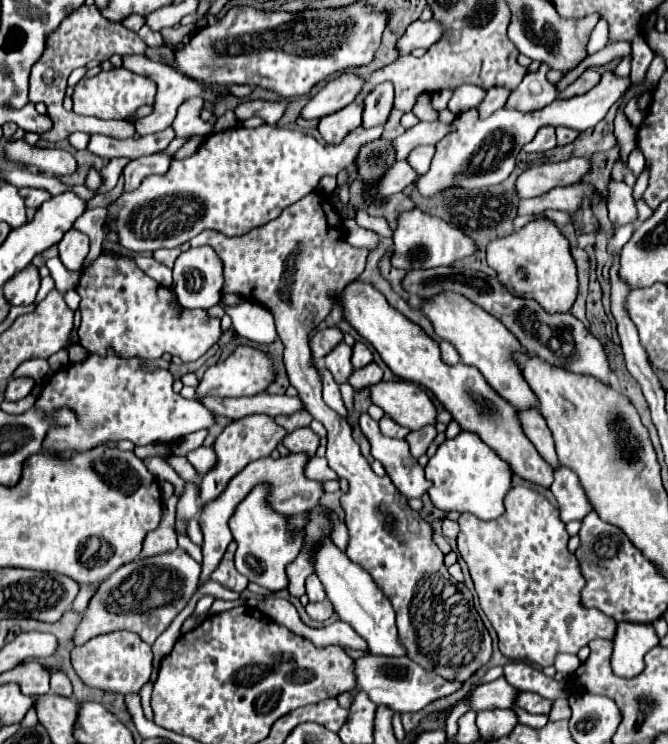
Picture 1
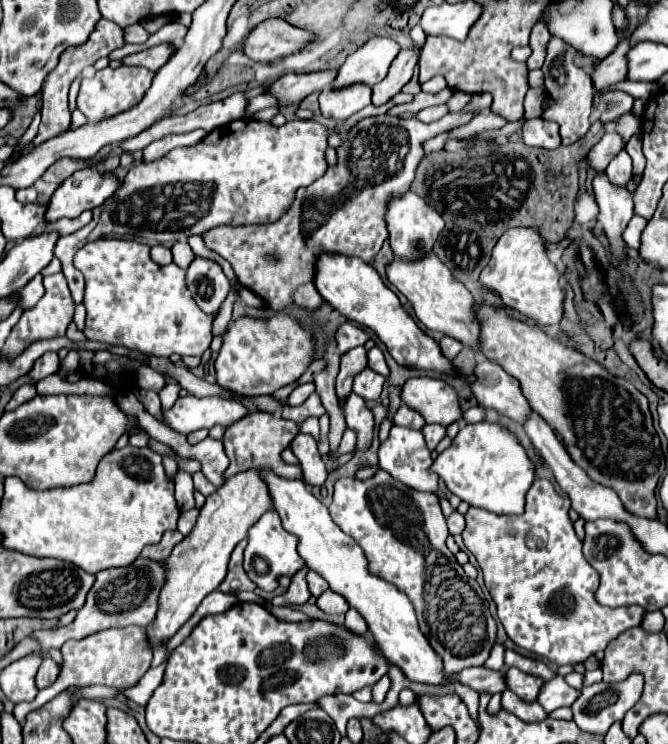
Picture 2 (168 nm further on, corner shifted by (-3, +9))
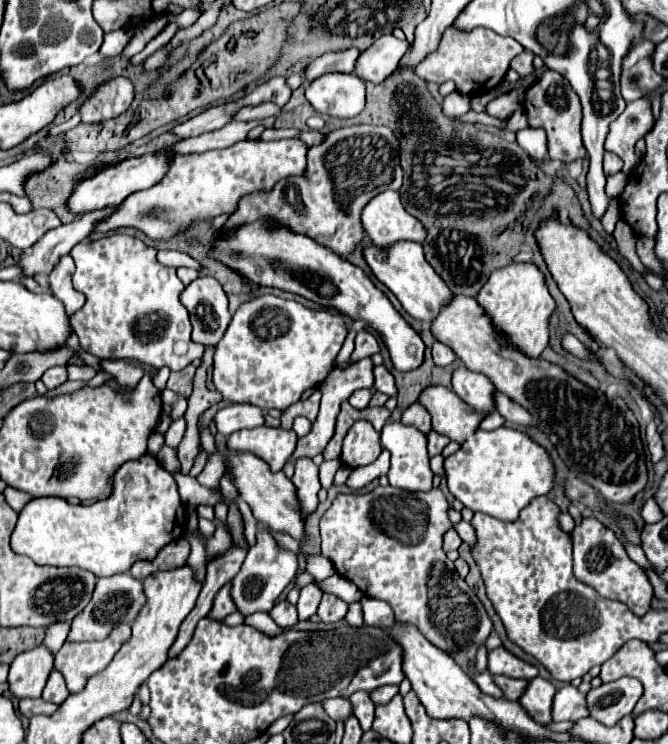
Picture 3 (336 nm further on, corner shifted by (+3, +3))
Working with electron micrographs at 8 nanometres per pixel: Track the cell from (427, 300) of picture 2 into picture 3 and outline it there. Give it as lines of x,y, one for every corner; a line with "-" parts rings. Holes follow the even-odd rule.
413,241
395,243
393,249
381,249
381,247
367,247
363,251
367,265
375,273
375,277
401,301
403,309
417,321
431,323
439,311
453,299
453,293
449,291
447,283
433,271
433,267
425,261
423,247

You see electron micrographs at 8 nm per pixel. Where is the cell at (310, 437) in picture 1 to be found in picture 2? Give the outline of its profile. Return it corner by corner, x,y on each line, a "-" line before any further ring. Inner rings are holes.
299,433
295,441
291,443
291,451
299,459
301,471
303,471
303,481
309,487
321,487
327,479
327,467
317,451
317,441
311,435

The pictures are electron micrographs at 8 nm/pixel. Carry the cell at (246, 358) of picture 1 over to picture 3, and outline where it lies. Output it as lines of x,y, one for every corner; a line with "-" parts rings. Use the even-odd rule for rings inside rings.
275,295
257,297
243,303
235,311
221,343
217,343
213,385
223,395
223,399
229,399
233,403
251,403
263,411
269,411
273,407
287,409
289,405
299,401
305,389
317,387
327,377
327,373
333,369
333,359
337,357
345,341
345,335
347,329
339,315
323,309
307,309
297,301
287,301

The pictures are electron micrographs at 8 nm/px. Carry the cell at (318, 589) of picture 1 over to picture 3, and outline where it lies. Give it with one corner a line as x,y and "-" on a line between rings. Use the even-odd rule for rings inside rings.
309,583
307,587
303,587
301,595
299,595
299,601
297,601
299,619
309,619
311,615
315,615
321,597
323,597
323,591
315,583

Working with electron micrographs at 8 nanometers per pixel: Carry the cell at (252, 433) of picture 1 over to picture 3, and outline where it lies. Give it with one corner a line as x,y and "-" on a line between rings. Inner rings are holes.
261,425
257,429
243,429
235,431
227,437
227,449
229,451
241,451
241,453
253,453
259,459
263,459
273,473
279,473
285,465
285,461
291,457
297,445
295,431
287,429
275,429

